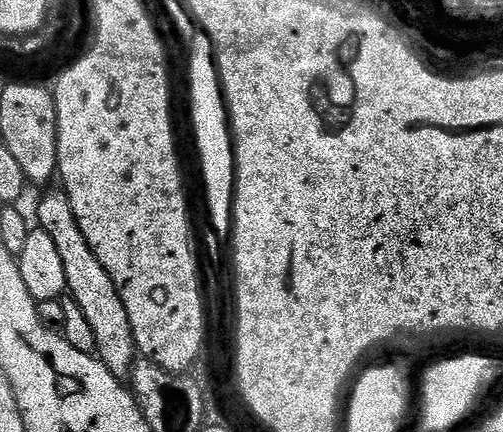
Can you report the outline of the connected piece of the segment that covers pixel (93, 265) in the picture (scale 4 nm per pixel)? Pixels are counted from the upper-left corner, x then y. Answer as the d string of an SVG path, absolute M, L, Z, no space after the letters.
M49 188L37 202L36 225L51 240L55 240L55 249L63 259L63 273L67 275L65 289L68 297L83 308L83 317L89 321L91 332L95 336L95 357L104 364L117 378L125 380L133 369L138 357L137 345L131 332L131 320L127 320L127 308L123 308L123 300L115 288L115 280L99 264L99 256L91 252L91 244L87 244L87 236L83 236L83 228L79 228L79 220L75 220L75 208L71 208L71 200L64 189Z

